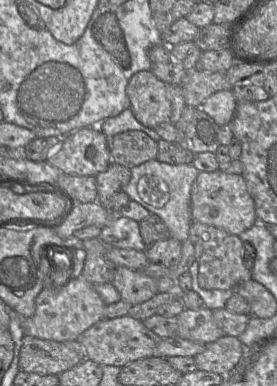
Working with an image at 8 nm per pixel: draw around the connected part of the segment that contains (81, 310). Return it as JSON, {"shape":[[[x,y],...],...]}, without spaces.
{"shape":[[[82,276],[77,277],[77,278],[70,279],[69,281],[67,281],[66,284],[64,284],[62,286],[58,286],[58,287],[53,287],[52,282],[53,282],[53,280],[51,280],[51,286],[44,287],[40,291],[40,293],[38,294],[38,296],[36,297],[36,300],[35,300],[35,312],[34,312],[33,316],[31,316],[30,318],[23,319],[22,327],[23,327],[24,335],[30,335],[30,336],[33,336],[33,337],[36,337],[36,338],[39,338],[39,339],[52,340],[52,341],[58,341],[58,342],[72,341],[72,340],[77,340],[78,341],[79,336],[85,330],[87,330],[92,325],[94,325],[95,323],[97,323],[101,319],[103,319],[103,310],[104,310],[104,308],[105,308],[106,305],[103,302],[103,300],[101,299],[100,295],[95,290],[94,285],[92,285],[91,283],[89,283]]]}

